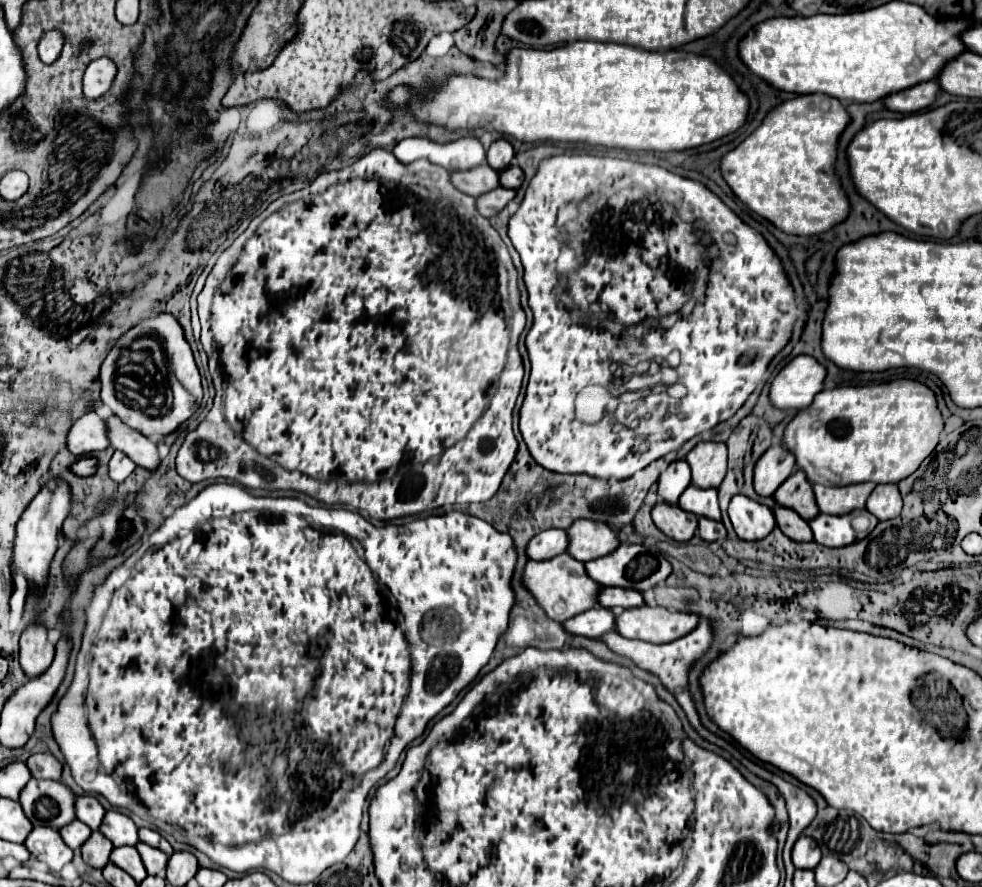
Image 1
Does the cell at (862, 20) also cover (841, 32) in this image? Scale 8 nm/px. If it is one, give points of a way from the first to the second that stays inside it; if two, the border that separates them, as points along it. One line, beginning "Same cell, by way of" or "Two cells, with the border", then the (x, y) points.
Same cell, by way of (850, 26)

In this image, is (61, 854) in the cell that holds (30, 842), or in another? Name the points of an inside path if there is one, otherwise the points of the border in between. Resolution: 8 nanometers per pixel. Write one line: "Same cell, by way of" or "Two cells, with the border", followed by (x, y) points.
Same cell, by way of (37, 837), (53, 844), (58, 861)

